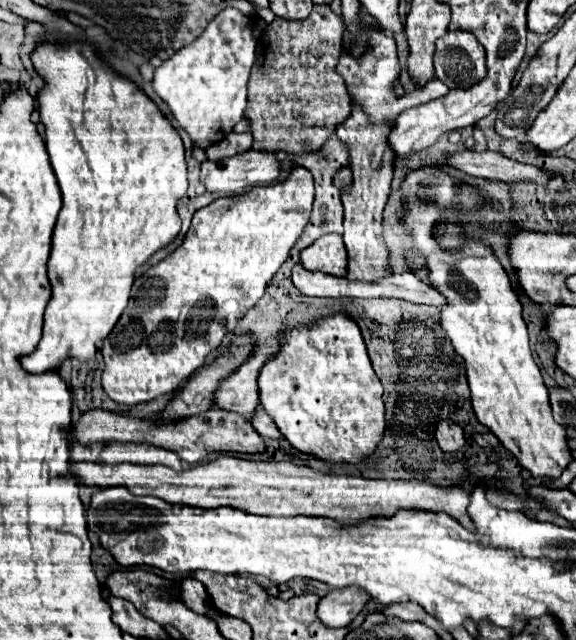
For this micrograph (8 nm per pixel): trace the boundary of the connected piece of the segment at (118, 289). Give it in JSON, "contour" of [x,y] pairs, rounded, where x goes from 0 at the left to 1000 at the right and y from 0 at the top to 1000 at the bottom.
{"contour":[[[73,66],[52,84],[52,94],[56,94],[56,103],[59,103],[63,116],[76,125],[76,134],[63,147],[63,153],[66,153],[63,156],[63,172],[66,172],[69,191],[80,200],[76,225],[80,225],[80,234],[83,234],[83,244],[87,244],[87,256],[90,256],[94,275],[97,275],[104,300],[108,300],[108,328],[101,334],[97,356],[94,356],[94,366],[90,366],[90,397],[87,397],[87,406],[83,406],[83,431],[87,431],[87,444],[90,444],[90,463],[87,463],[83,481],[76,488],[73,531],[69,531],[66,544],[56,553],[38,559],[38,572],[49,581],[69,584],[69,581],[80,581],[80,578],[87,578],[94,572],[104,572],[111,566],[111,559],[135,559],[142,566],[163,559],[163,553],[170,547],[167,534],[181,531],[191,522],[191,516],[205,503],[208,491],[222,478],[226,450],[229,450],[229,441],[233,441],[233,422],[240,416],[247,416],[271,391],[278,391],[288,381],[295,381],[306,372],[306,366],[313,363],[313,338],[306,331],[306,319],[323,303],[326,275],[323,275],[323,250],[319,250],[319,228],[316,228],[313,209],[285,184],[278,169],[226,122],[201,116],[174,91],[174,84],[167,81],[167,72],[160,72],[156,66],[118,66],[118,69]]]}

